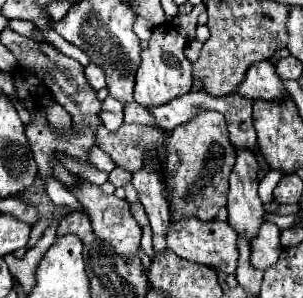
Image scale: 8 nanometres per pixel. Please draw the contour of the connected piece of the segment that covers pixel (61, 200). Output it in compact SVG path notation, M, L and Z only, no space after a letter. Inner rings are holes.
M54 178L46 179L45 182L46 194L54 202L54 205L67 205L76 212L84 212L83 206L63 183Z

